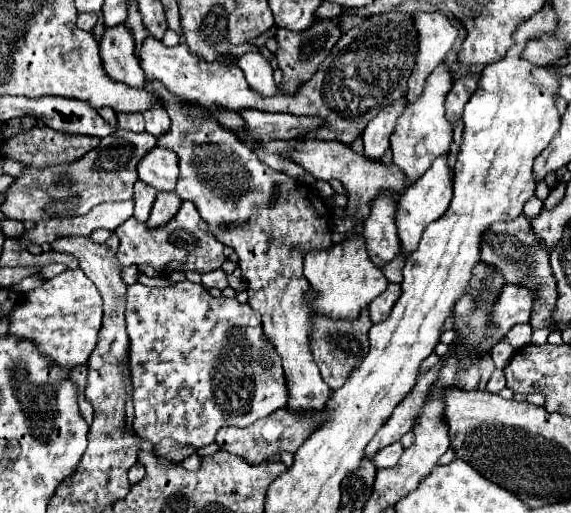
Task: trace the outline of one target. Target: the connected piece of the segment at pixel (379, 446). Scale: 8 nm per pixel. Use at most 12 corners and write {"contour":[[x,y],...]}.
{"contour":[[439,366],[417,378],[411,394],[365,448],[365,458],[397,442],[413,428]]}

